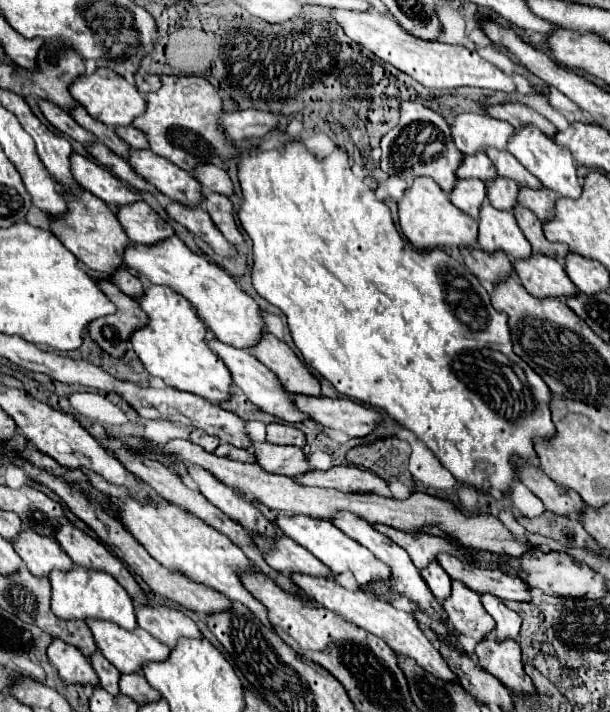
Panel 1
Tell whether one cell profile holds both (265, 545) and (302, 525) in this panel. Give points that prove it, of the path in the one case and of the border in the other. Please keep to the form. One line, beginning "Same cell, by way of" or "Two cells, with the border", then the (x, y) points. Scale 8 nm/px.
Two cells, with the border (279, 532), (288, 536), (288, 539), (294, 540), (303, 548), (306, 548), (319, 560), (322, 560)

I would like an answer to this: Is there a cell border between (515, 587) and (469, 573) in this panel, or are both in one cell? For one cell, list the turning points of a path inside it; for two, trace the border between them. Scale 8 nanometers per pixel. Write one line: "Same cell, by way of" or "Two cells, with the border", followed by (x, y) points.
Same cell, by way of (503, 587)

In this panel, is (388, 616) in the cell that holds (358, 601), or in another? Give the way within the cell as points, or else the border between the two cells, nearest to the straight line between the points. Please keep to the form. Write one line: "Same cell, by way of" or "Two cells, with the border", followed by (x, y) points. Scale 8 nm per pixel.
Same cell, by way of (371, 611)

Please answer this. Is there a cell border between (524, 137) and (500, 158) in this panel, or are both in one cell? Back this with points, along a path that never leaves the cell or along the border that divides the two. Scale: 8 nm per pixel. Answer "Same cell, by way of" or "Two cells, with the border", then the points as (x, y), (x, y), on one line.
Two cells, with the border (507, 149), (533, 176), (536, 176), (541, 181), (542, 185)

